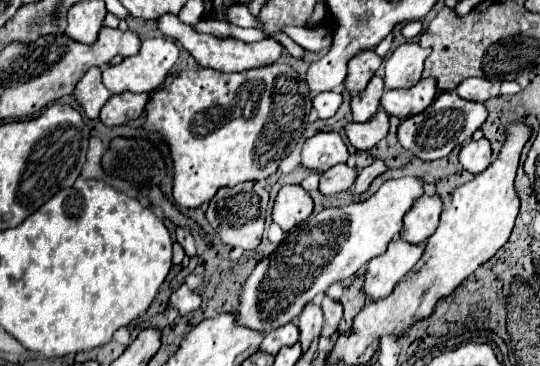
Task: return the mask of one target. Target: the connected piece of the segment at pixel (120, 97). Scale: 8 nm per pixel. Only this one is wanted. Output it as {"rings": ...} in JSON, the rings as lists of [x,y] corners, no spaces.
{"rings":[[[135,92],[115,94],[107,100],[99,118],[105,126],[127,124],[127,122],[141,116],[147,102],[149,102],[149,94],[145,94],[145,92],[141,92],[141,94],[135,94]]]}

